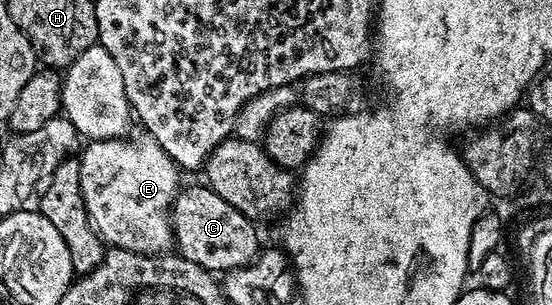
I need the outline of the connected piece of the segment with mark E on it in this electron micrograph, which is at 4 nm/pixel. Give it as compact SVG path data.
M140 136L134 141L90 140L79 153L81 190L89 221L106 246L161 255L174 244L170 210L182 188L182 174L157 140Z

